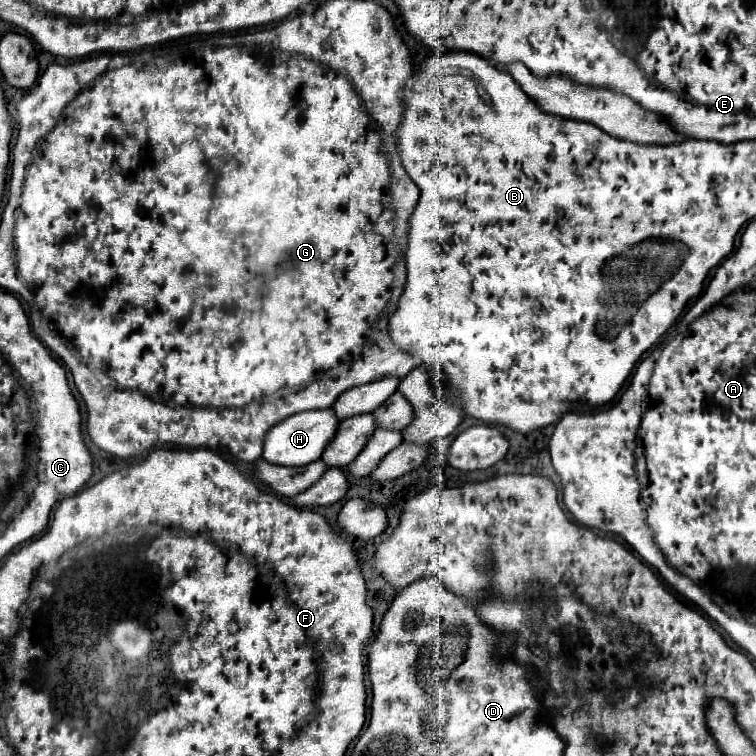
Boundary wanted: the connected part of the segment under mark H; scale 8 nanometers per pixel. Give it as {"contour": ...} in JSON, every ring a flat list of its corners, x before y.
{"contour":[[331,408,327,410,309,410,301,414,293,414,279,424,271,428,271,432,265,434,265,460,279,466,307,466,321,458,321,452,329,444,329,440,335,436,337,430,337,416]]}

